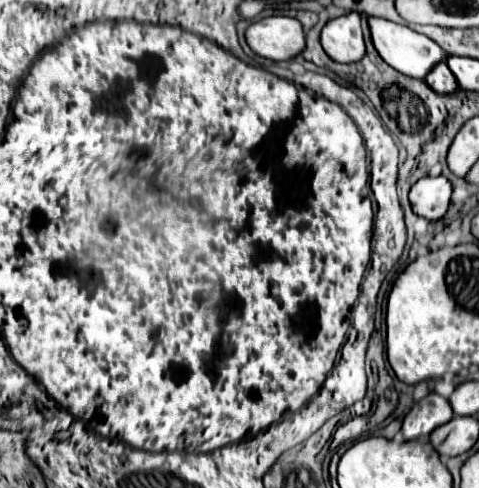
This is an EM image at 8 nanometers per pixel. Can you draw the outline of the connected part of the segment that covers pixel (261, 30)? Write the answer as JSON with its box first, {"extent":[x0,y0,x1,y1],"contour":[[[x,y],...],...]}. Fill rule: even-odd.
{"extent":[246,16,306,62],"contour":[[[270,16],[254,22],[246,30],[246,42],[254,54],[274,62],[290,60],[306,46],[300,22],[288,16]]]}

